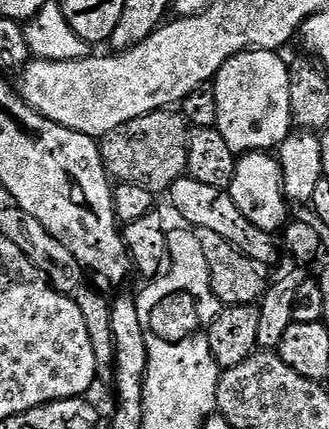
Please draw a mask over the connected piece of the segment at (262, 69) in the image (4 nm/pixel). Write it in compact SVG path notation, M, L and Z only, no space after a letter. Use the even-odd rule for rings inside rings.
M249 49L246 53L236 53L223 63L211 82L217 108L215 127L223 135L223 139L227 139L227 147L231 147L234 154L276 150L290 135L293 116L289 94L289 65L281 56L280 52L272 49Z

